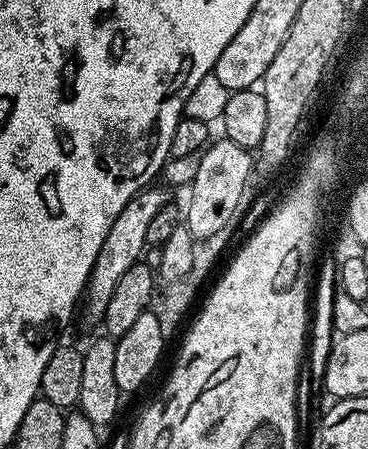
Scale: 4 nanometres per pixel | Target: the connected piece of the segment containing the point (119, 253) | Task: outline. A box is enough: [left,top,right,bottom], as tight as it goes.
[81,187,169,326]

